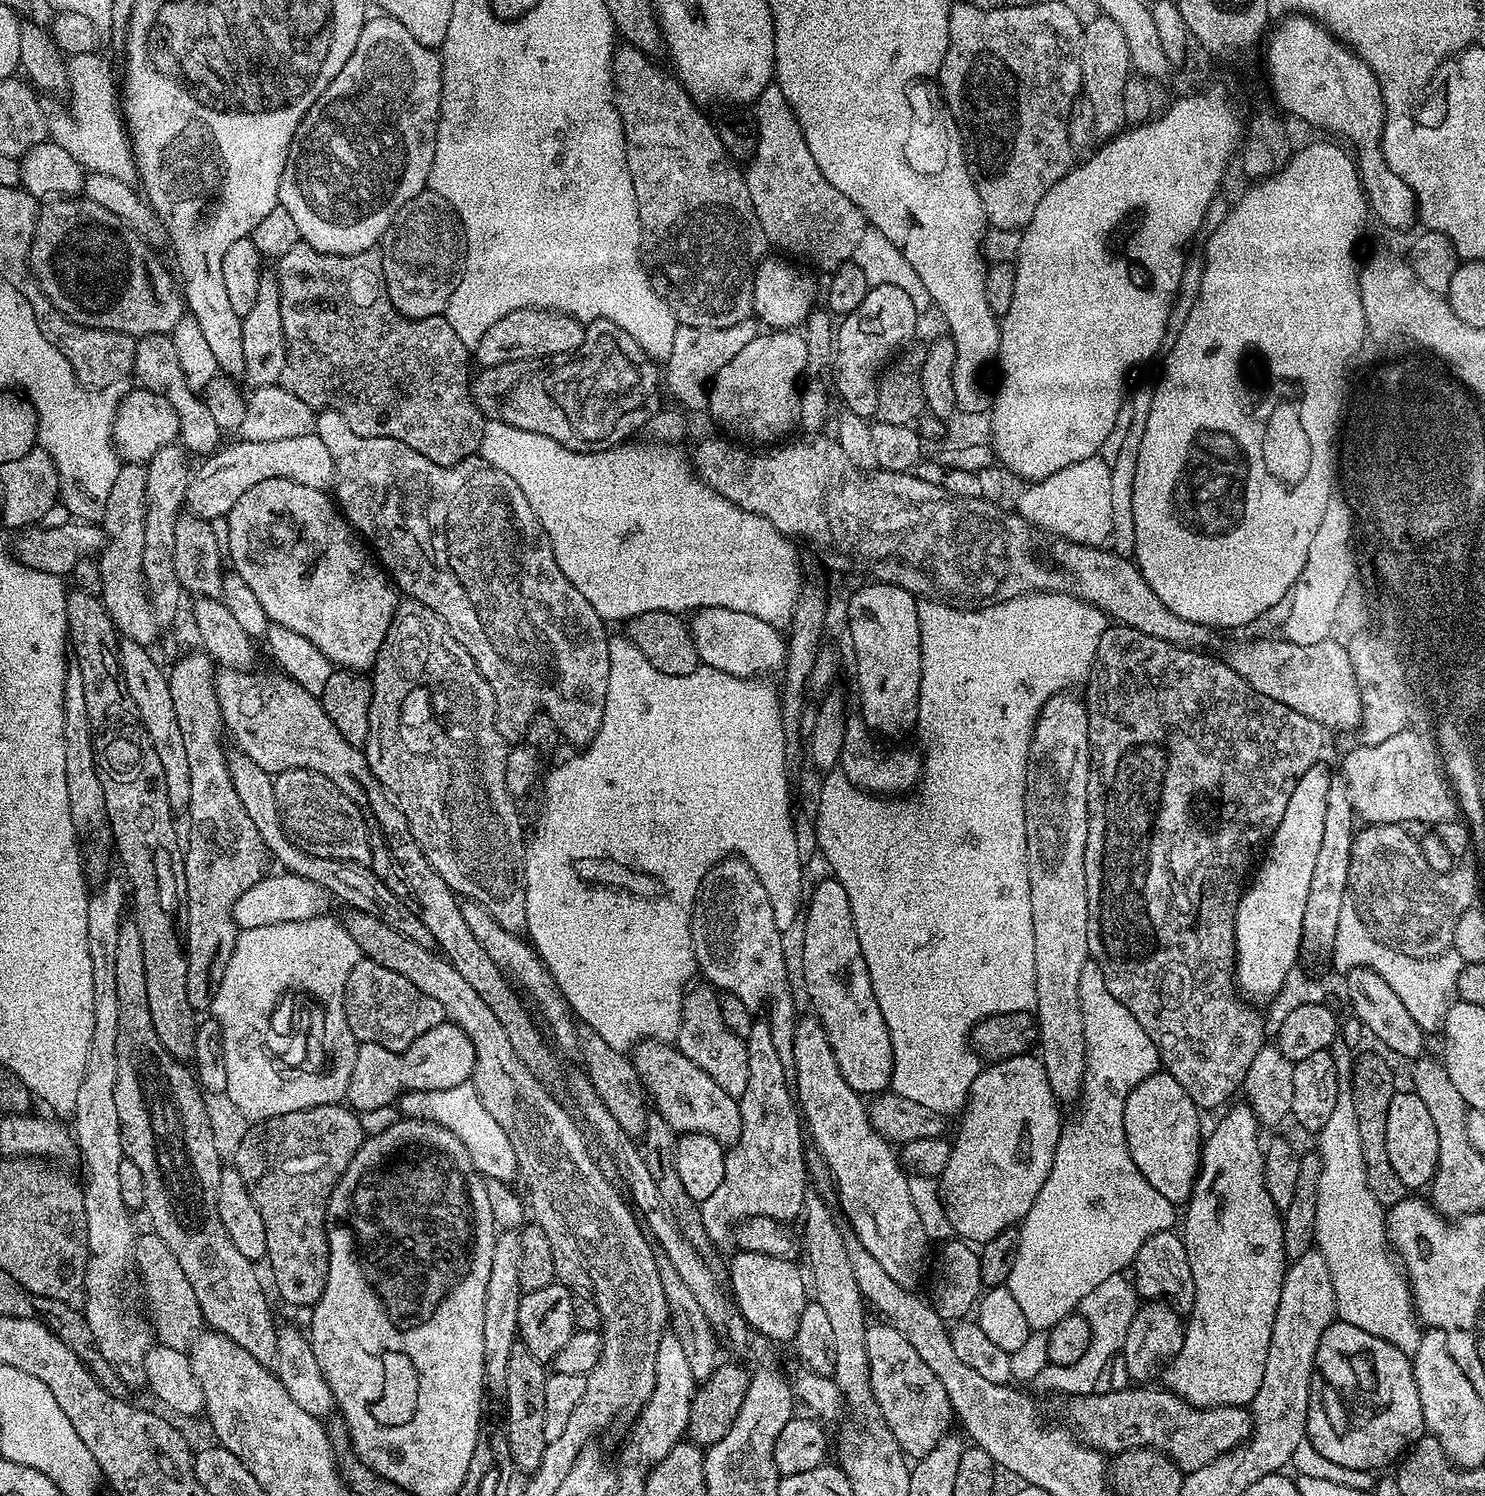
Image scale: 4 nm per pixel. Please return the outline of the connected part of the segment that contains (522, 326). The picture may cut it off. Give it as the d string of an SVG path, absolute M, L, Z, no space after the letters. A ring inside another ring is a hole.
M519 308L506 318L498 318L486 334L482 334L482 342L474 349L474 360L480 368L502 366L506 362L522 362L523 360L546 360L549 356L569 356L576 352L584 341L585 325L561 312L549 312L546 308Z

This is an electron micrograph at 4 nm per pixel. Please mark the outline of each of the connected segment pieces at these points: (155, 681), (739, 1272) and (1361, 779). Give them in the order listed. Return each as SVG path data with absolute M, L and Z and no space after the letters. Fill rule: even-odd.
M121 639L116 646L118 666L122 670L122 678L126 678L126 690L130 690L130 698L134 698L134 706L138 706L150 746L154 746L154 754L158 754L162 770L166 770L166 798L170 798L173 813L184 814L190 802L190 765L186 759L178 718L174 715L168 672L160 669L159 662L148 652L151 651L145 645L133 640Z
M737 1251L735 1255L730 1295L736 1301L742 1318L746 1318L748 1325L769 1342L795 1341L802 1310L806 1310L810 1302L810 1288L801 1265L795 1260L771 1257L770 1254Z
M1423 731L1415 735L1397 735L1394 738L1386 738L1384 742L1378 742L1374 746L1360 744L1353 752L1344 756L1344 773L1342 779L1348 787L1348 793L1352 799L1352 809L1356 811L1357 817L1368 824L1399 824L1401 826L1411 825L1411 820L1416 824L1429 824L1435 826L1455 820L1458 816L1458 805L1456 797L1449 785L1441 764L1440 749L1437 741L1425 736Z

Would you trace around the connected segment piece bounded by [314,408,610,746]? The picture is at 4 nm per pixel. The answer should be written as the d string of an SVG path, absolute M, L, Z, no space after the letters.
M329 408L316 412L314 435L322 438L322 443L330 450L330 458L334 458L334 470L336 471L334 499L340 511L344 513L345 520L367 541L375 559L394 581L397 589L405 597L422 602L422 606L434 610L434 614L438 614L438 618L442 618L442 622L446 622L452 637L468 651L470 658L474 658L482 678L486 678L496 699L496 725L498 734L502 734L504 741L509 746L521 743L527 734L528 724L531 723L536 712L547 714L549 721L552 721L560 734L597 732L602 724L602 714L606 706L606 686L610 682L610 650L608 649L610 632L604 629L607 628L605 621L600 619L594 606L590 606L590 602L586 602L586 598L582 598L582 594L578 594L578 590L574 590L570 578L566 578L566 574L562 574L562 570L554 558L550 538L546 534L546 530L542 530L542 522L538 522L534 510L530 510L530 502L526 502L526 494L522 494L518 482L514 482L514 478L502 474L502 470L490 466L482 458L463 460L447 468L441 464L430 462L430 458L418 454L418 450L410 450L410 446L406 446L406 442L398 442L390 438L359 436L350 430L350 422L346 422L346 418L342 418L342 414Z

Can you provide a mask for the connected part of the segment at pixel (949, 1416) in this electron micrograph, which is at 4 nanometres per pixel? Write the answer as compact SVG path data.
M887 1322L879 1323L869 1323L864 1329L872 1393L886 1426L894 1434L894 1438L905 1456L919 1458L930 1454L930 1450L934 1450L934 1446L938 1446L940 1439L949 1435L951 1428L948 1427L952 1422L954 1424L950 1398L946 1398L946 1390L942 1390L942 1382L938 1382L938 1378L934 1378L934 1370L930 1370L930 1366L926 1366L926 1362L922 1362L918 1350L914 1350L914 1346L910 1346L910 1342L906 1342L906 1338L901 1332Z

